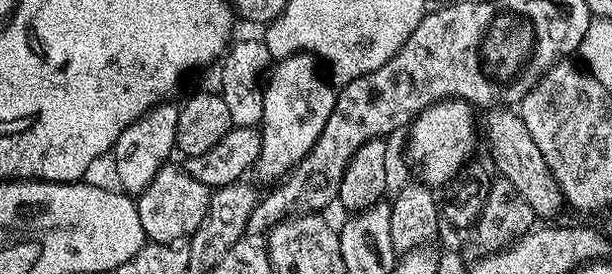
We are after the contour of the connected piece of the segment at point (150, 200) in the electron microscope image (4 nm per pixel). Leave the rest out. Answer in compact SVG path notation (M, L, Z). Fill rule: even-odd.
M164 165L158 176L154 176L154 180L136 198L138 220L142 220L144 236L148 242L176 244L181 241L179 238L188 240L207 214L211 200L210 188L194 180L194 176L190 176L183 165L172 165Z

